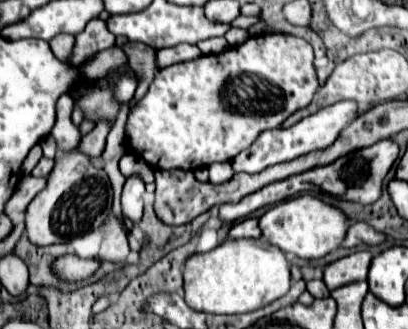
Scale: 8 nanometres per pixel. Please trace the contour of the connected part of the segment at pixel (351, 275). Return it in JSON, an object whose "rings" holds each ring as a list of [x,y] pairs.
{"rings":[[[357,251],[351,253],[339,261],[333,261],[325,267],[323,271],[323,281],[329,287],[329,291],[353,283],[353,281],[363,281],[367,279],[369,263],[371,263],[371,253],[369,251]]]}

